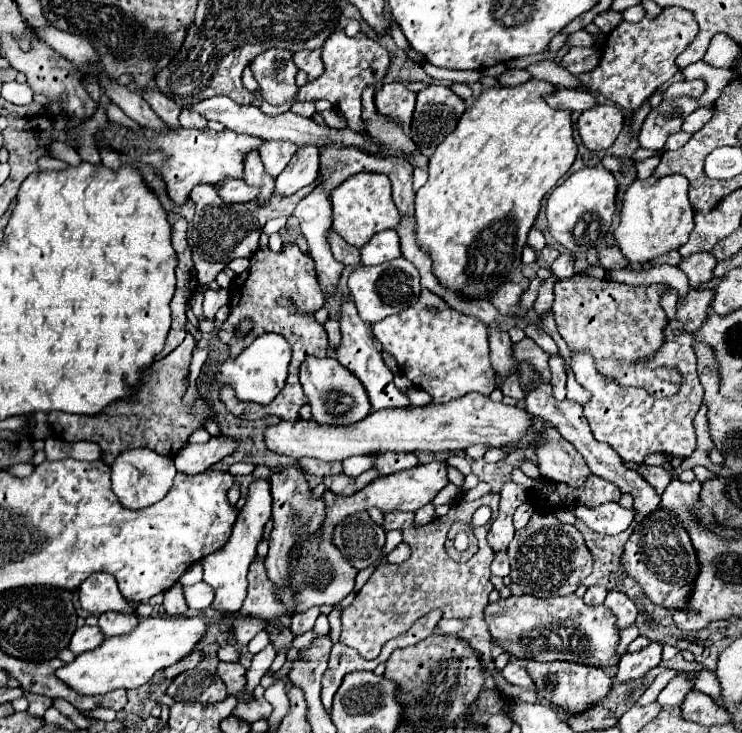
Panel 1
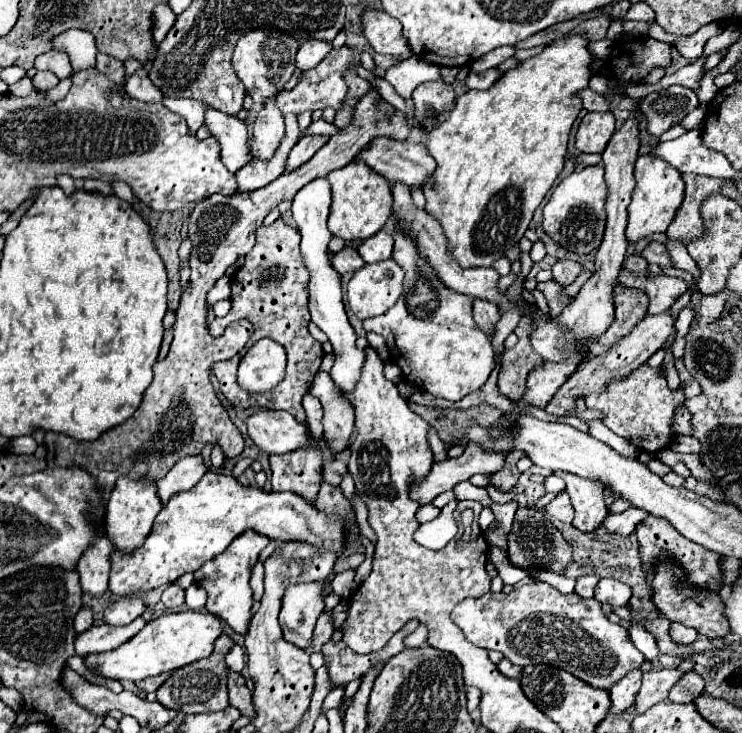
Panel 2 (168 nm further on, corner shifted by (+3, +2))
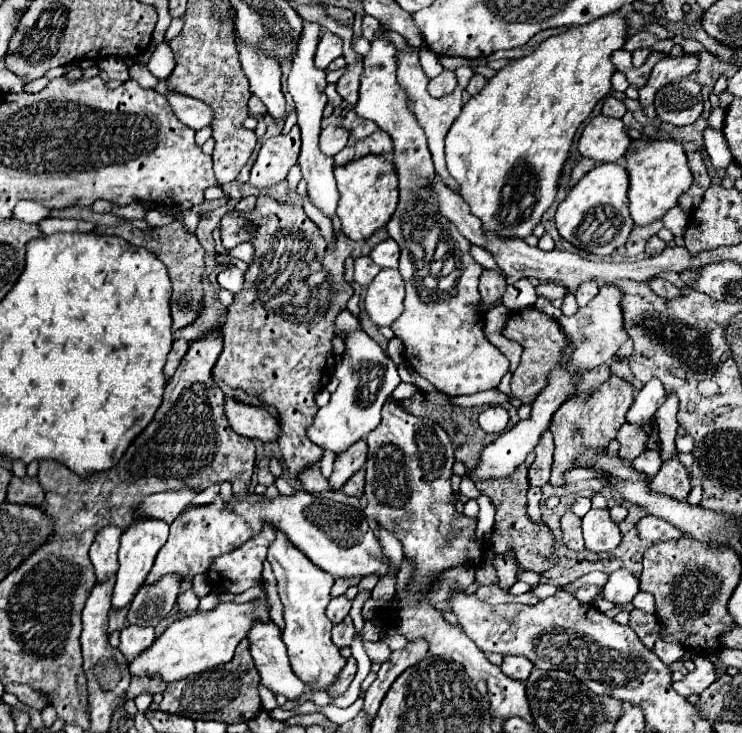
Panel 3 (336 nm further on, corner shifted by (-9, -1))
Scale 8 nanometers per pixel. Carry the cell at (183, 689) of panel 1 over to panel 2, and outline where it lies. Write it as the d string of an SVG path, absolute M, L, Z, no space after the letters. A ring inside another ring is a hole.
M222 634L222 636L216 638L214 654L210 654L204 660L192 662L190 666L184 666L184 668L172 672L172 676L156 692L158 702L164 704L166 708L172 708L172 710L184 710L186 714L224 710L228 706L228 690L226 690L226 672L228 672L228 666L224 662L224 656L228 654L228 650L230 650L232 644L234 644L232 638L226 636L226 634Z

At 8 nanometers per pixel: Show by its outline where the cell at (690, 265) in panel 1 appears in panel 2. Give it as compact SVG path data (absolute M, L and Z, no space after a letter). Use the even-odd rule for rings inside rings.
M650 242L648 248L642 252L642 256L650 262L650 264L658 264L660 268L672 268L672 258L668 254L668 248L660 242Z

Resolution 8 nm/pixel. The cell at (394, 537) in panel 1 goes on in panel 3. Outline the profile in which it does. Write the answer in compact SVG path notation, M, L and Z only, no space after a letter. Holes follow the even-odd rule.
M340 595L338 599L332 599L328 609L326 609L326 615L332 623L338 623L342 621L348 613L350 613L350 607L352 607L352 601L348 601L344 595Z

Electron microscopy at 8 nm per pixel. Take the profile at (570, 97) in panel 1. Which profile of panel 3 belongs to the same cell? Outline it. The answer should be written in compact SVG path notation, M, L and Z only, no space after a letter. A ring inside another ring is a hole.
M606 97L604 99L604 105L602 105L602 113L606 117L616 117L616 119L622 119L624 113L626 113L626 107L620 99L614 99L614 97Z

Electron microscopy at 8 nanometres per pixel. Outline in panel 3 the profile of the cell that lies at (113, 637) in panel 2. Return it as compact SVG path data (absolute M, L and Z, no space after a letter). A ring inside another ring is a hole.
M130 625L120 631L120 651L124 655L138 655L154 643L154 629L152 627L136 627Z

